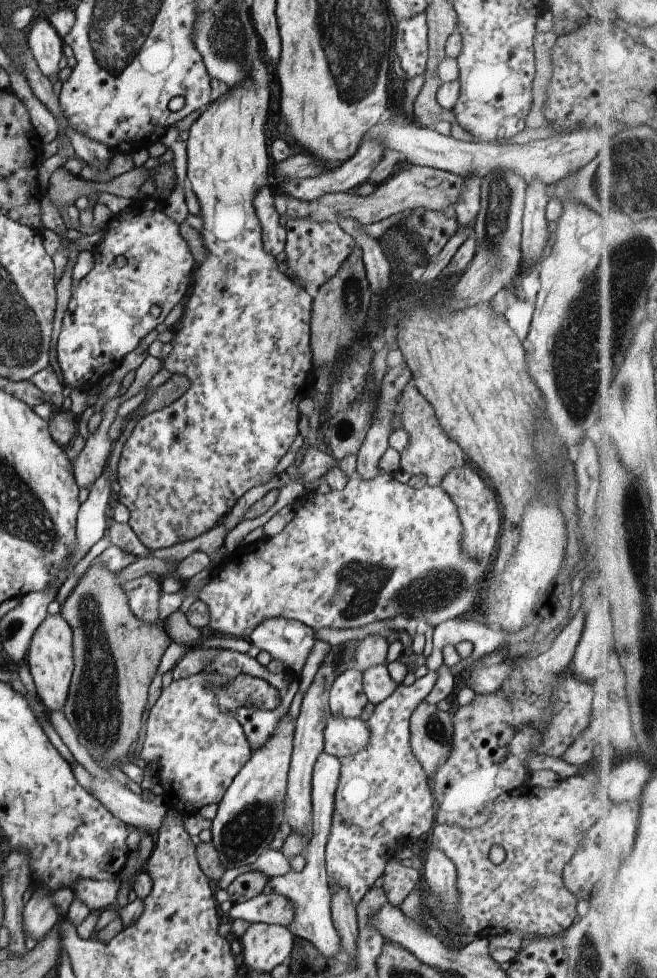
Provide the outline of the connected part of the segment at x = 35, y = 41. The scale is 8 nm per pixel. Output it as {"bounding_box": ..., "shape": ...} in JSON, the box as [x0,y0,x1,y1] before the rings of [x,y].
{"bounding_box":[26,18,64,83],"shape":[[[36,18],[26,40],[27,52],[34,56],[42,74],[54,83],[54,76],[61,70],[58,62],[64,50],[63,38],[46,18]]]}

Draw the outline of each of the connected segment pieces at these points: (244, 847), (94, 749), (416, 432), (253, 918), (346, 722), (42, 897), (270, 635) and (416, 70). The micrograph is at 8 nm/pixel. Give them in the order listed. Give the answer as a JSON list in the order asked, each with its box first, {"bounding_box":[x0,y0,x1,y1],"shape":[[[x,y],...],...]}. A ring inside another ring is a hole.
[{"bounding_box":[211,714,296,869],"shape":[[[286,714],[280,720],[280,724],[276,726],[274,734],[266,740],[266,744],[253,750],[250,760],[236,774],[219,802],[216,817],[212,819],[211,832],[213,840],[211,843],[218,853],[220,864],[225,869],[254,864],[269,849],[272,840],[274,840],[274,835],[280,828],[280,824],[285,820],[286,787],[292,758],[295,728],[296,720],[292,720],[292,717]]]},{"bounding_box":[61,561,172,770],"shape":[[[94,561],[80,577],[77,585],[73,588],[68,598],[66,598],[65,603],[61,606],[61,614],[64,617],[64,620],[68,622],[73,632],[74,661],[73,675],[71,678],[68,698],[66,698],[66,702],[63,706],[63,712],[65,713],[66,720],[68,720],[70,726],[74,729],[75,734],[77,734],[78,742],[88,750],[92,759],[104,770],[107,770],[110,766],[120,768],[122,765],[119,765],[118,763],[122,763],[124,766],[133,762],[132,758],[129,757],[129,750],[132,744],[136,742],[140,743],[143,737],[145,723],[144,706],[146,706],[146,699],[148,698],[148,687],[152,680],[154,680],[154,675],[156,674],[156,670],[158,670],[158,665],[160,664],[162,655],[166,652],[166,648],[168,648],[172,642],[168,633],[166,633],[165,630],[160,630],[158,628],[158,622],[156,624],[146,624],[146,622],[138,620],[138,618],[132,614],[126,593],[122,590],[116,575],[116,573],[110,572],[108,568],[104,568],[104,564],[96,563]]]},{"bounding_box":[397,386,467,486],"shape":[[[406,386],[397,400],[402,404],[401,423],[409,434],[409,444],[400,452],[400,470],[410,474],[424,474],[427,484],[430,486],[440,485],[450,470],[465,465],[467,456],[460,444],[452,440],[444,428],[440,428],[434,408],[428,404],[428,400],[422,396],[417,386]]]},{"bounding_box":[227,893,296,926],"shape":[[[278,893],[259,894],[246,902],[233,905],[227,916],[240,918],[250,923],[278,924],[290,926],[294,920],[296,906],[290,898]]]},{"bounding_box":[324,715,370,758],"shape":[[[330,715],[324,728],[326,754],[344,758],[366,748],[370,742],[370,728],[359,718],[336,718]]]},{"bounding_box":[23,888,63,941],"shape":[[[38,888],[23,906],[23,923],[28,936],[40,941],[63,917],[50,900],[51,893]]]},{"bounding_box":[248,618,315,675],"shape":[[[268,618],[256,626],[248,640],[300,675],[314,646],[315,630],[300,621]]]},{"bounding_box":[392,12,428,80],"shape":[[[425,12],[412,20],[396,21],[392,41],[393,55],[400,58],[400,66],[407,80],[425,72],[428,58],[427,18]]]}]

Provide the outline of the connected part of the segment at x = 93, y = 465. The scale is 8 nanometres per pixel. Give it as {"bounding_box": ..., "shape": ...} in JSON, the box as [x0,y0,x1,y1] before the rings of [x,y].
{"bounding_box":[70,396,125,488],"shape":[[[116,396],[112,400],[108,400],[104,404],[102,414],[104,414],[102,422],[98,428],[94,430],[96,434],[88,438],[84,448],[76,456],[70,456],[70,462],[73,458],[74,476],[80,488],[90,488],[91,484],[104,472],[104,468],[108,465],[110,450],[112,450],[111,441],[108,439],[108,428],[112,426],[112,422],[116,418],[116,410],[118,406],[125,401],[122,396]]]}

